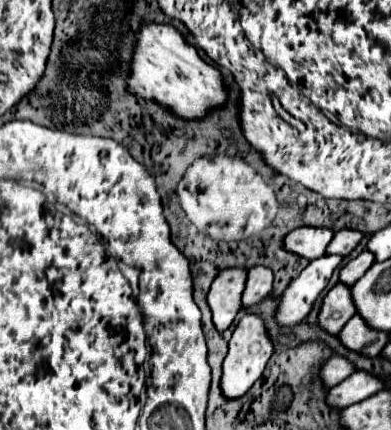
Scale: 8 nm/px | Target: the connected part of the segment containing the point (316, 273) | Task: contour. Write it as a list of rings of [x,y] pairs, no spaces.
[[[338,255],[318,257],[318,261],[310,261],[310,265],[296,279],[290,281],[290,285],[278,297],[278,309],[276,309],[278,327],[290,329],[308,317],[314,301],[324,291],[332,271],[340,261],[342,257]]]

